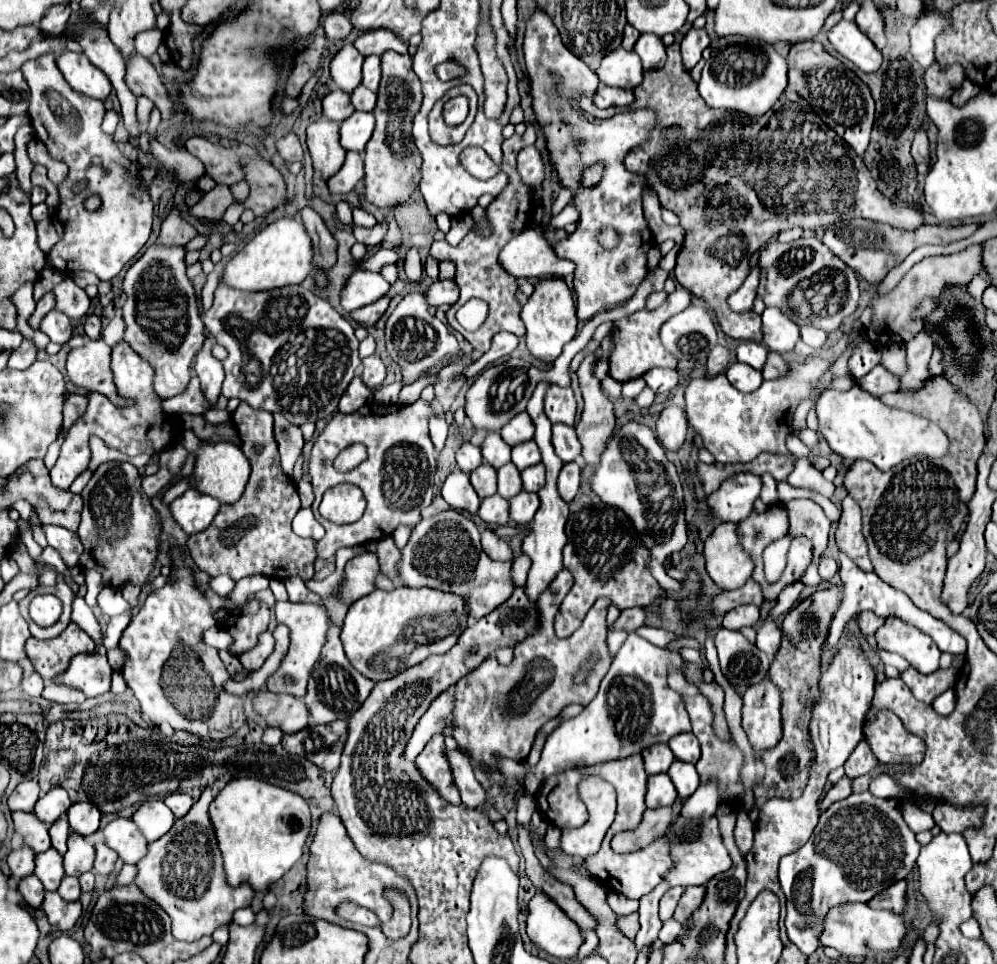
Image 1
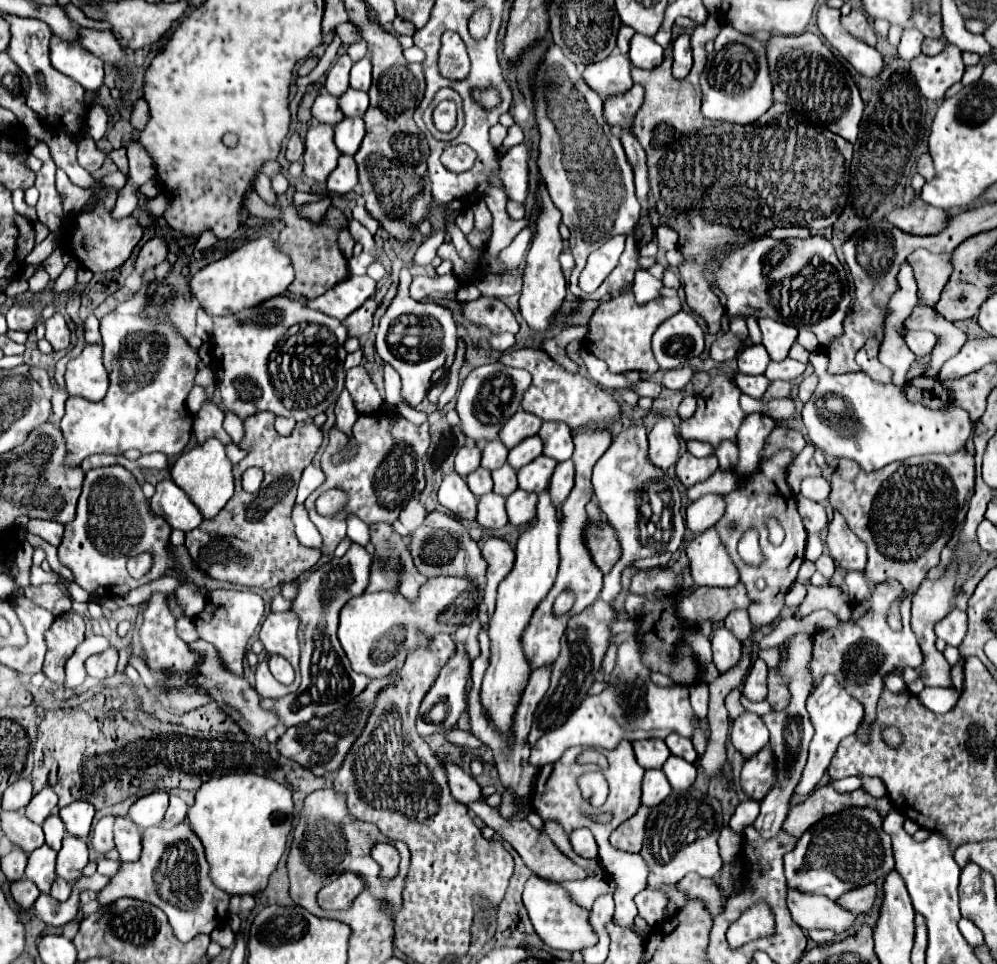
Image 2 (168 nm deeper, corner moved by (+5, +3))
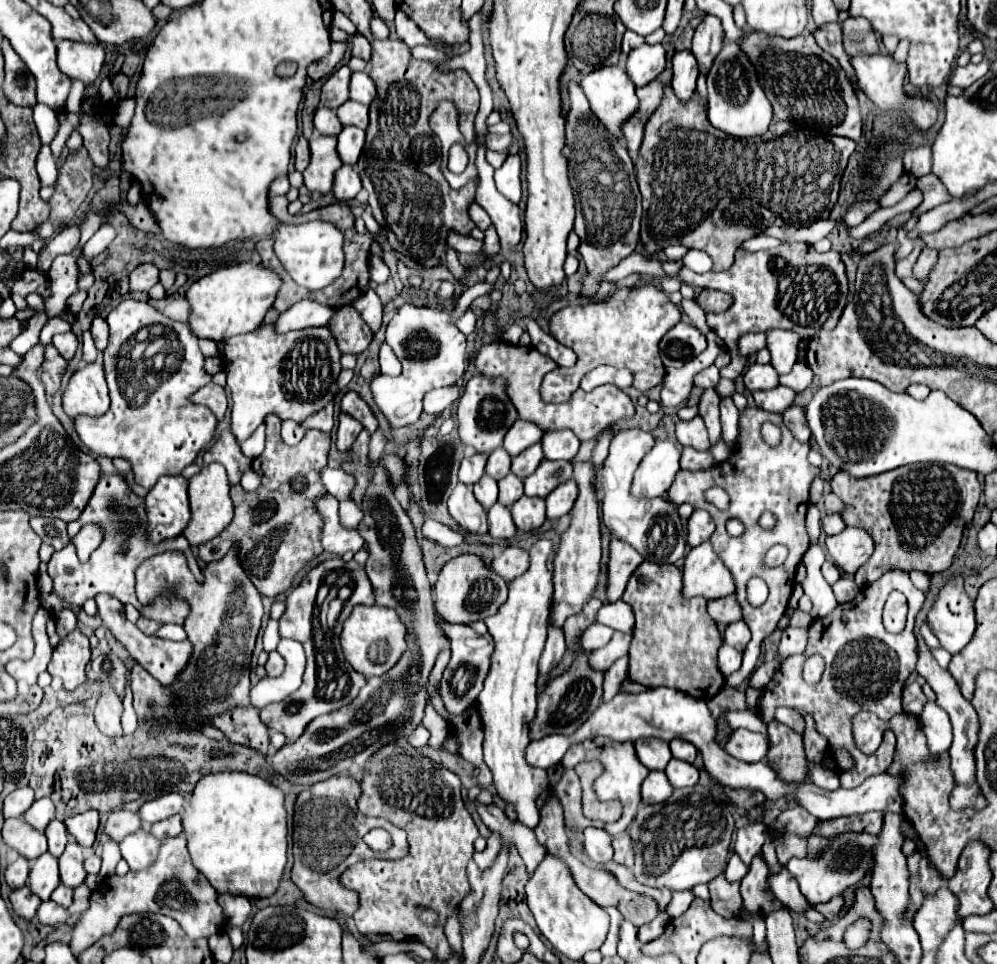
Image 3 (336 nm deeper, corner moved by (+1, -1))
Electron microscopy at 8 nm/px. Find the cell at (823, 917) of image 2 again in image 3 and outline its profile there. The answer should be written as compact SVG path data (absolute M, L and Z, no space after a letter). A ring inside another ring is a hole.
M784 865L780 873L768 873L768 887L776 895L776 899L780 899L788 909L794 909L800 915L804 913L806 907L810 907L798 889L798 881L788 873Z

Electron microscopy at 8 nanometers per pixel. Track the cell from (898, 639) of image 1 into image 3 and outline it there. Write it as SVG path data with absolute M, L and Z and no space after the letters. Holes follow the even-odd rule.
M890 569L886 571L878 581L872 585L864 587L854 601L836 605L836 609L822 617L816 619L810 629L808 629L808 645L802 655L792 655L788 657L778 673L772 677L772 681L764 687L762 699L758 703L758 717L768 723L774 721L774 711L778 707L796 707L812 715L816 723L816 731L828 739L830 749L846 749L852 757L852 769L848 771L838 771L840 777L840 787L852 789L858 787L866 777L874 773L884 773L896 751L896 737L894 733L884 733L882 745L872 753L864 755L860 753L850 739L850 733L836 733L836 723L848 723L850 717L860 713L860 711L872 711L880 719L890 721L896 713L902 713L902 687L910 673L916 669L916 637L912 633L914 627L914 617L920 611L924 603L924 593L918 591L908 573L900 569ZM890 591L902 591L908 597L908 621L902 633L892 635L884 629L882 625L882 609L886 603L886 597ZM810 655L824 655L826 661L826 671L822 675L822 681L816 685L808 685L802 679L802 665L806 657Z

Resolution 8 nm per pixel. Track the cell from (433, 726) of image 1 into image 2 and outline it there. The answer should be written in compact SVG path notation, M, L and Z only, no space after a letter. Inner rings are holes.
M456 653L444 665L444 669L440 671L432 689L426 693L426 697L420 705L420 713L418 713L418 721L416 721L416 729L418 729L420 737L428 737L440 729L450 729L456 725L456 721L464 709L464 689L466 689L468 675L470 675L470 661L466 655ZM440 701L446 703L446 717L442 723L436 725L436 723L428 721L428 713Z

